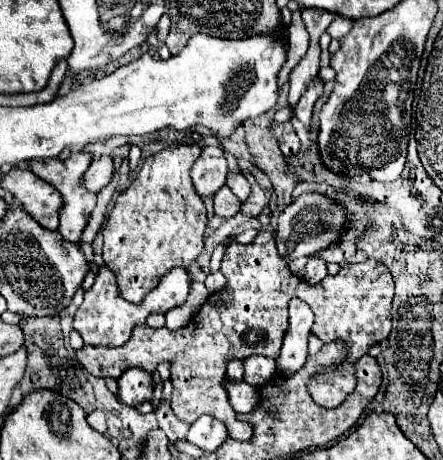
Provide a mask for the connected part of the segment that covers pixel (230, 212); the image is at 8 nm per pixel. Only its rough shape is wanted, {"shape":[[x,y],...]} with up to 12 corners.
{"shape":[[227,185],[215,193],[215,215],[233,217],[241,201]]}

